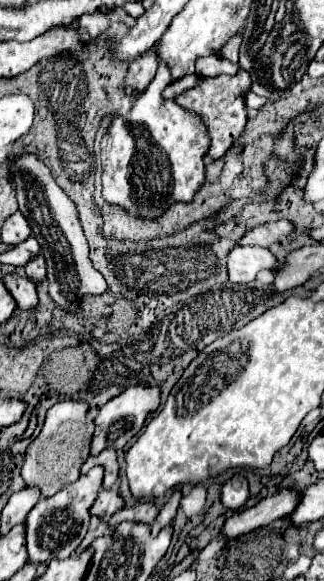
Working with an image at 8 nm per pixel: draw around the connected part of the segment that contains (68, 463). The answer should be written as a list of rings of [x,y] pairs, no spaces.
[[[62,401],[48,409],[40,435],[28,445],[22,477],[28,485],[40,487],[44,497],[58,493],[66,483],[74,483],[80,477],[82,463],[90,457],[90,441],[94,433],[94,421],[88,419],[88,405],[82,401]]]

